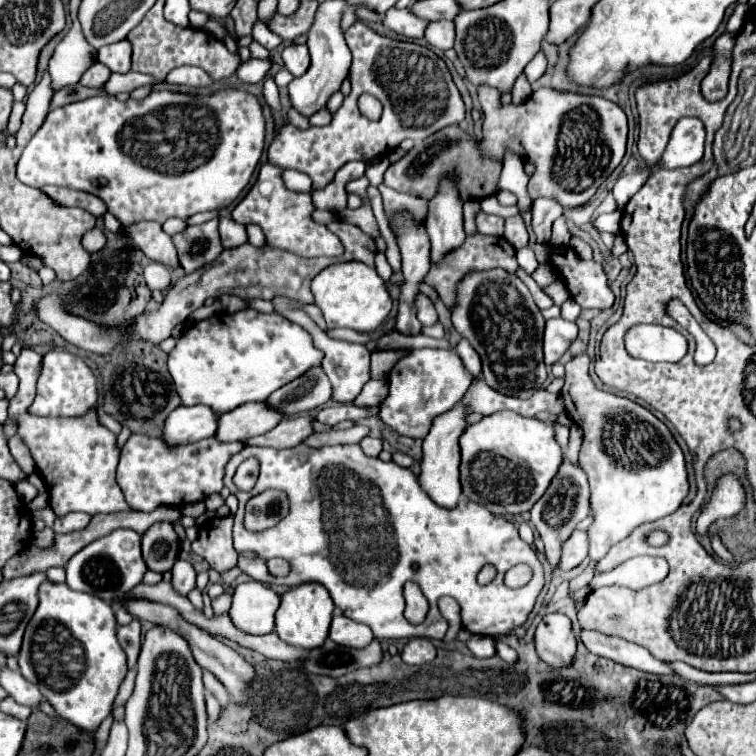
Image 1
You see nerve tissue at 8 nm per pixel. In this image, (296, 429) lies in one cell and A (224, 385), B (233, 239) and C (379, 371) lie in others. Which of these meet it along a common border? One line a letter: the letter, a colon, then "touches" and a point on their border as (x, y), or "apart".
A: apart
B: apart
C: apart

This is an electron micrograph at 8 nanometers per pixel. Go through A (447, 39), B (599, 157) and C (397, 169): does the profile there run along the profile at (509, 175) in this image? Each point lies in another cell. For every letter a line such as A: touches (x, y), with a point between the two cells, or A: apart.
A: apart
B: touches (513, 151)
C: touches (500, 175)

